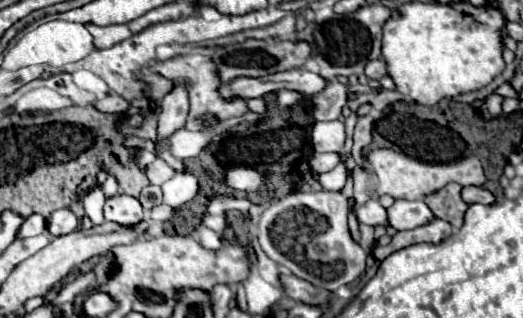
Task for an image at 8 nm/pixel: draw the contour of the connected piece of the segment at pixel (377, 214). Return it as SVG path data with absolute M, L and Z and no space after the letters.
M368 200L366 204L358 206L356 210L356 218L360 224L368 224L368 226L388 226L386 222L386 208L382 208L378 204L378 200Z

